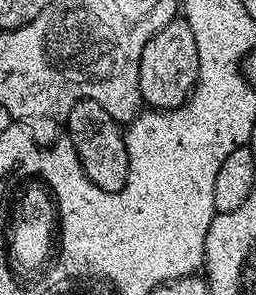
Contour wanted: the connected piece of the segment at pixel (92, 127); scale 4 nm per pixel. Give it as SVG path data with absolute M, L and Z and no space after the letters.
M81 99L74 103L66 118L68 124L68 140L75 148L84 173L92 184L106 190L107 193L117 193L125 186L129 173L129 153L121 124L94 99Z

